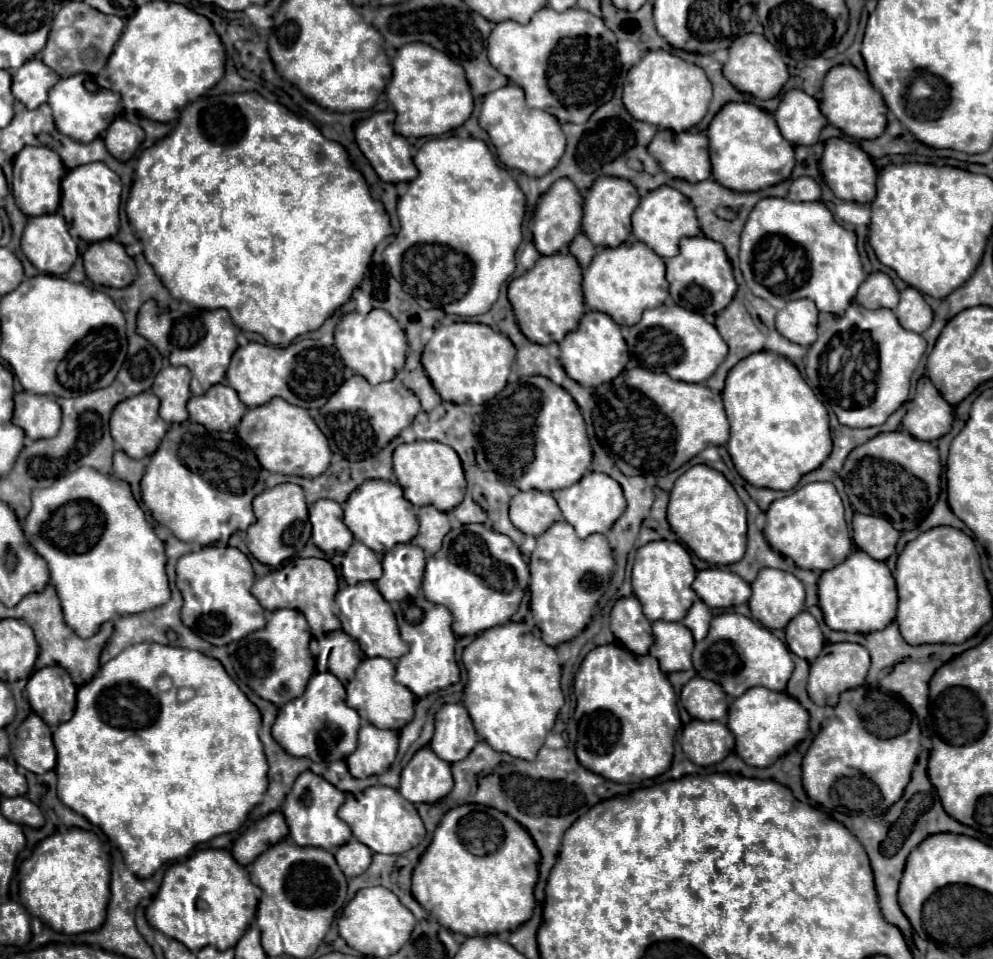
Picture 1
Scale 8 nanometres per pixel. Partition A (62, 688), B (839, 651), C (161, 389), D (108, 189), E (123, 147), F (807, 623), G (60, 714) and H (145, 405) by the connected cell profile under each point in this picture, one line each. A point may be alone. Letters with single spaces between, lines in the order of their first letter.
A G
B
C
D
E
F
H

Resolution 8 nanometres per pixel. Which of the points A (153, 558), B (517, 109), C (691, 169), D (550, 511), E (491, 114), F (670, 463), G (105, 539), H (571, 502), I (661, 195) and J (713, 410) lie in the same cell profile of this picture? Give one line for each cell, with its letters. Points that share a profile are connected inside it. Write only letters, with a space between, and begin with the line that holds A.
A G
B E
C
D
F J
H
I

